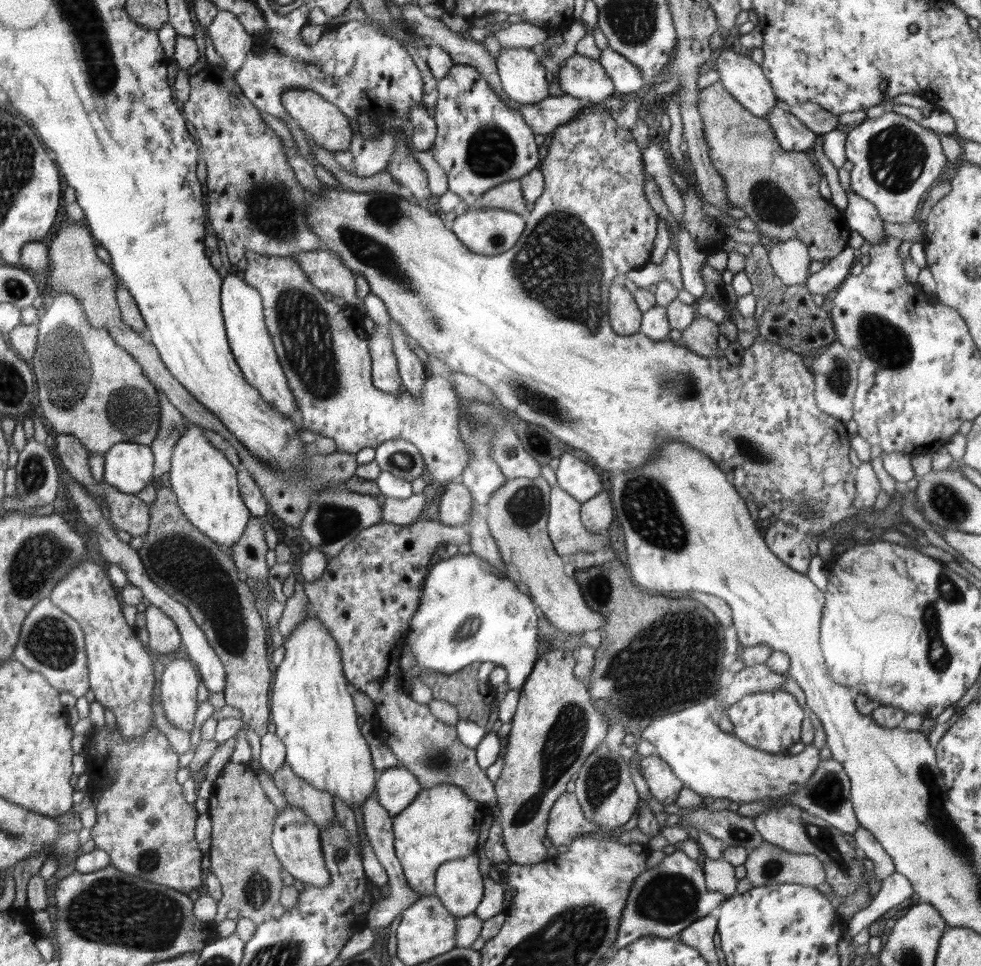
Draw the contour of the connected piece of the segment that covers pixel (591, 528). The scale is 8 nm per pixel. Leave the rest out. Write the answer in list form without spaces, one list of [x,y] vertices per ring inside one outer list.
[[[603,489],[594,498],[582,503],[580,518],[586,530],[592,534],[601,534],[610,528],[614,513],[611,498]]]

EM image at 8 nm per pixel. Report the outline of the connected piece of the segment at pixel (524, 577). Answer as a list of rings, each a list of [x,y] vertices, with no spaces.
[[[541,475],[534,479],[507,479],[487,502],[487,524],[501,557],[518,572],[519,582],[526,585],[524,592],[534,600],[539,614],[568,636],[582,636],[584,632],[602,628],[606,617],[590,609],[576,578],[565,574],[562,557],[555,551],[548,534],[550,491],[550,485]]]

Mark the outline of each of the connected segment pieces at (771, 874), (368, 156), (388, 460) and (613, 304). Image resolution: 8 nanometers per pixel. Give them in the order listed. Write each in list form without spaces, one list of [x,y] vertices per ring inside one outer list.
[[[762,842],[758,848],[747,854],[744,863],[747,873],[746,878],[750,880],[754,887],[764,886],[774,883],[794,883],[816,887],[818,884],[826,882],[826,875],[822,863],[813,854],[794,854],[770,842]]]
[[[396,128],[381,130],[381,138],[365,139],[361,134],[352,134],[351,148],[335,151],[334,160],[350,174],[369,177],[386,171],[396,147]]]
[[[402,439],[390,440],[377,446],[374,461],[383,471],[408,482],[416,480],[424,472],[425,460],[419,448]]]
[[[621,280],[610,285],[608,300],[608,317],[615,334],[631,336],[639,334],[642,312]]]

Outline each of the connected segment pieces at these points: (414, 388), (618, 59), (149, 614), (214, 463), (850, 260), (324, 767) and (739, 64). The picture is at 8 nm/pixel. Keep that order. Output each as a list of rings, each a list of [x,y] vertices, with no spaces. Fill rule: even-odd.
[[[398,332],[389,334],[394,346],[393,354],[397,361],[398,373],[402,380],[402,386],[410,395],[418,395],[422,391],[422,385],[426,381],[426,371],[421,360],[414,354],[412,347],[408,345],[408,338]]]
[[[610,47],[602,50],[599,61],[612,79],[616,95],[635,93],[645,86],[642,71]]]
[[[152,605],[146,607],[145,615],[149,634],[147,650],[154,650],[158,654],[182,652],[182,638],[172,619]]]
[[[189,424],[184,435],[178,440],[174,446],[172,454],[172,464],[170,468],[170,484],[171,489],[177,498],[180,510],[186,515],[196,528],[206,534],[212,542],[227,548],[236,544],[240,540],[240,536],[244,534],[249,520],[252,518],[248,507],[244,505],[244,499],[240,496],[238,488],[237,467],[232,466],[226,455],[218,448],[214,448],[212,444],[206,441],[202,436],[201,429],[194,424]]]
[[[848,245],[831,258],[820,271],[810,273],[803,286],[812,296],[825,296],[831,291],[834,292],[851,273],[852,264],[854,264],[854,248]]]
[[[311,609],[302,626],[285,638],[283,646],[286,648],[284,659],[276,668],[275,682],[271,686],[270,716],[276,726],[276,736],[286,748],[285,762],[290,764],[294,775],[314,786],[314,789],[338,798],[350,809],[361,808],[374,794],[377,779],[370,747],[358,727],[358,713],[342,670],[338,644],[324,630]]]
[[[724,46],[716,59],[715,69],[726,92],[754,116],[766,120],[777,99],[761,66],[748,54],[742,55]]]

